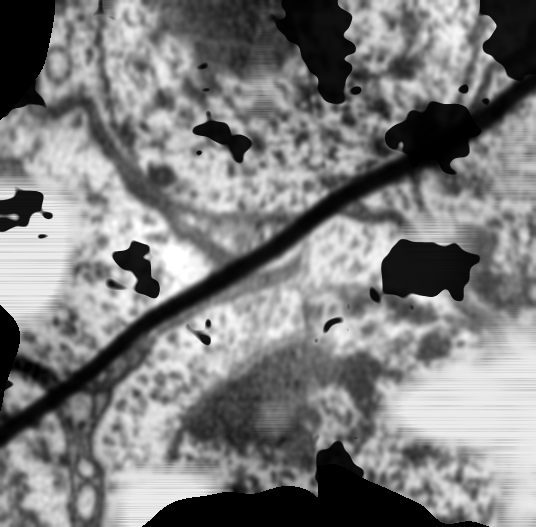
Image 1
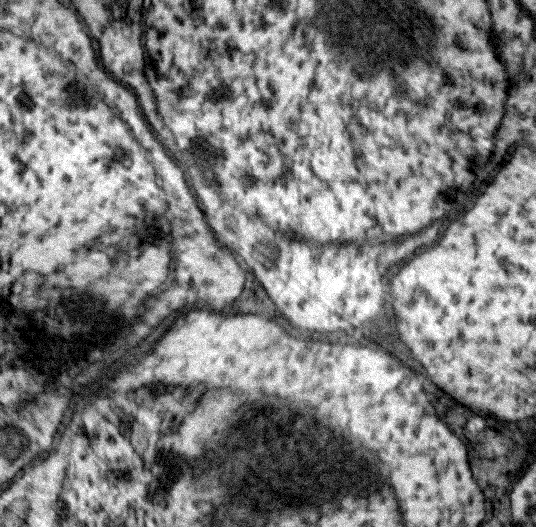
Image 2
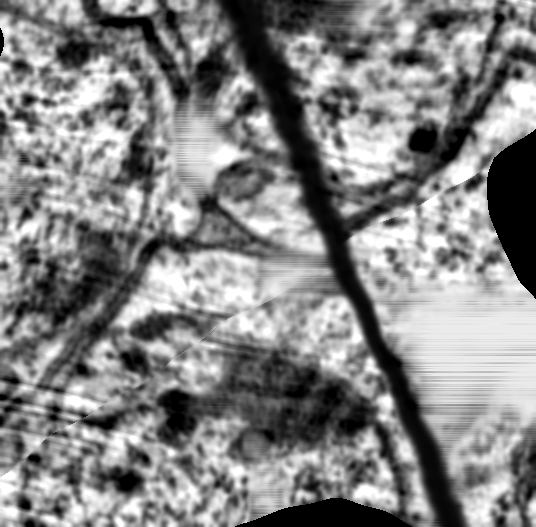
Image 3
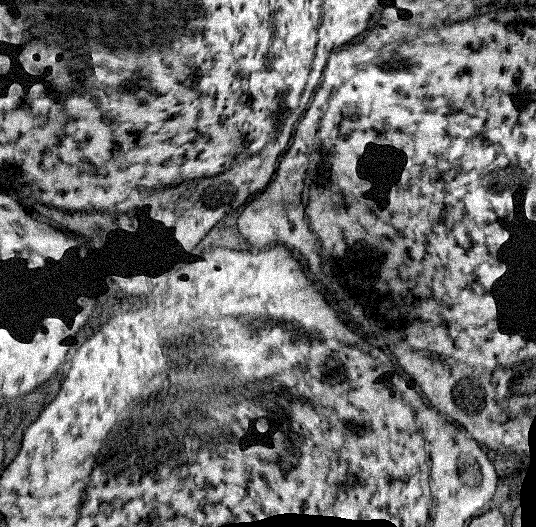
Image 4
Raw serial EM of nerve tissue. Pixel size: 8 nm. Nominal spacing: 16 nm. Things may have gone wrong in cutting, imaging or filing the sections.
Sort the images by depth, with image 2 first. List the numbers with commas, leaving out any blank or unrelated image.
2, 3, 1, 4

